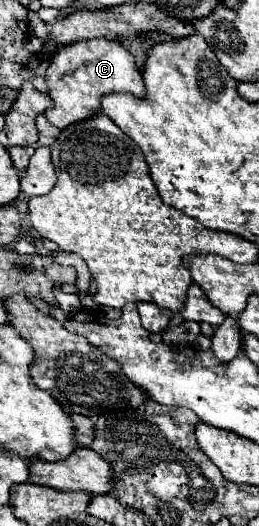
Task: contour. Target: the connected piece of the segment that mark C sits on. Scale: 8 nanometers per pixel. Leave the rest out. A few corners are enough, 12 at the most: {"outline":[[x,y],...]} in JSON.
{"outline":[[108,38],[56,50],[46,70],[60,130],[110,92],[144,94],[134,56]]}

